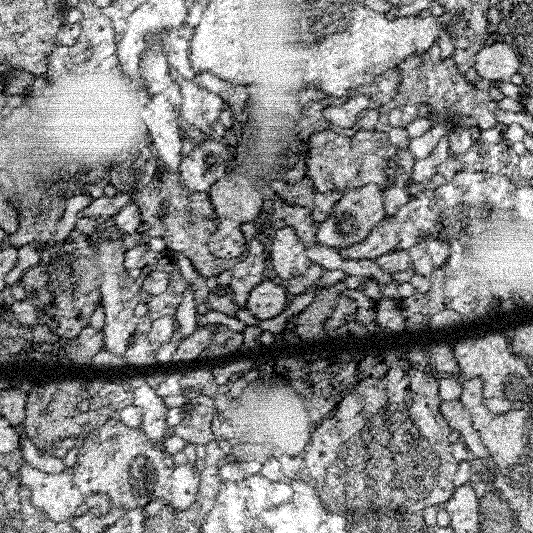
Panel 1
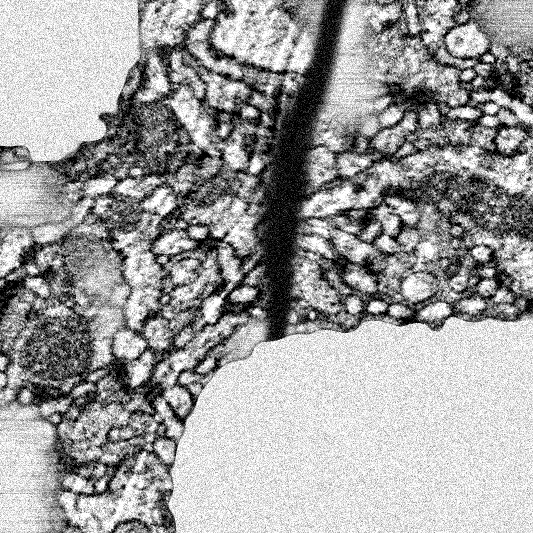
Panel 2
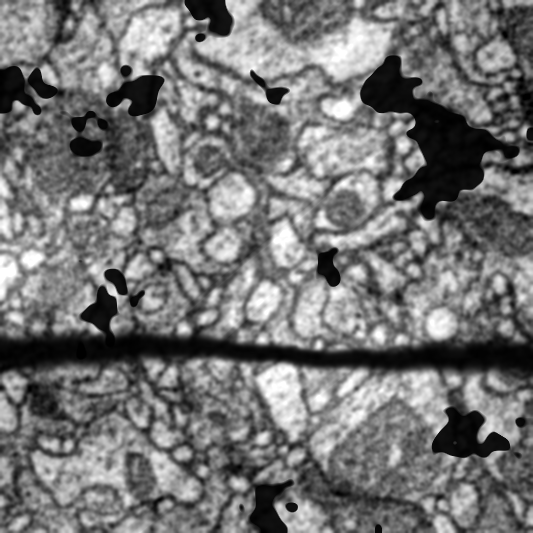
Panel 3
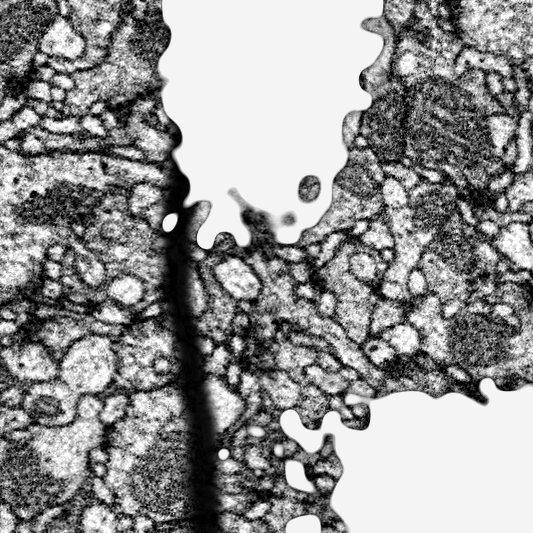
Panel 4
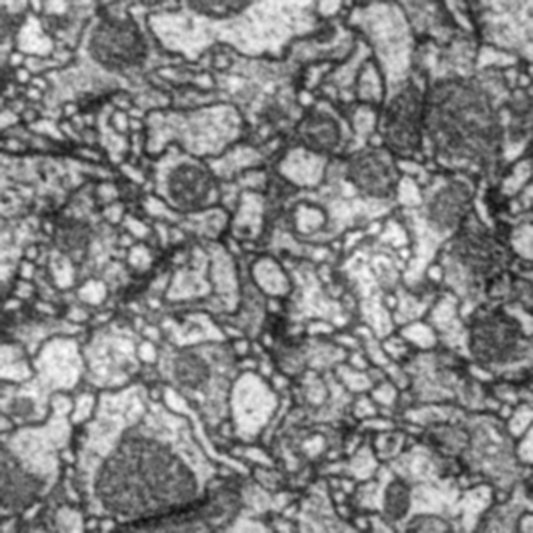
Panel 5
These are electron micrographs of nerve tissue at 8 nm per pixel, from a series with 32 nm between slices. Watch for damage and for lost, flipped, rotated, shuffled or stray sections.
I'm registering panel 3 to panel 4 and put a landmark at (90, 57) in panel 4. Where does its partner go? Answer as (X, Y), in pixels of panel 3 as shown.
(471, 70)

